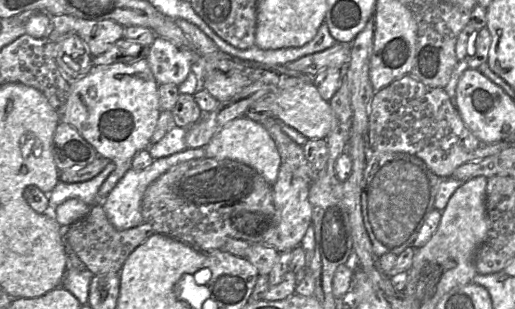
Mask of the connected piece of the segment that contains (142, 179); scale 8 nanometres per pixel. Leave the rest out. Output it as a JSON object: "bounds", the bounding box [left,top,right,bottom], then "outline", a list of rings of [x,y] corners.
{"bounds":[102,147,205,230],"outline":[[[204,147],[186,148],[178,153],[154,159],[149,166],[142,170],[134,170],[132,168],[127,170],[102,202],[103,209],[109,221],[118,230],[126,230],[143,223],[141,201],[149,184],[178,163],[202,158],[205,158]]]}

